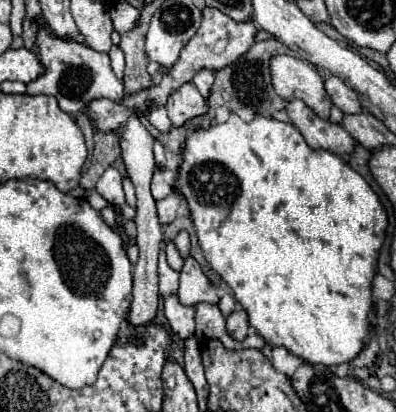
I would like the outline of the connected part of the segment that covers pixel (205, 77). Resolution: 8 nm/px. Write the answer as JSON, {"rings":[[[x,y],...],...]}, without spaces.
{"rings":[[[201,68],[197,70],[197,74],[193,76],[193,84],[197,86],[197,90],[203,94],[203,98],[209,96],[209,90],[213,86],[213,72],[207,70],[207,68]]]}

